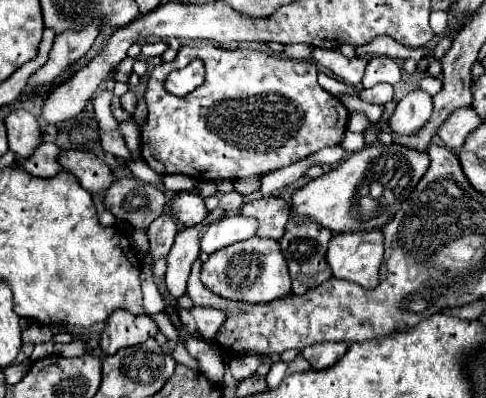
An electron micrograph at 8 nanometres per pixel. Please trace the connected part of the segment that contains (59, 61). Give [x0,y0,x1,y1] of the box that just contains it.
[19,17,103,101]

